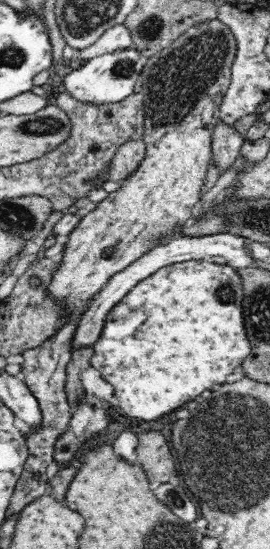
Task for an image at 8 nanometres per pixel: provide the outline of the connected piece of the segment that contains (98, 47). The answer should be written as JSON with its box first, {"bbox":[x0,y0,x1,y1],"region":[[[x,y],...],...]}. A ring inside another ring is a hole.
{"bbox":[73,24,134,63],"region":[[[118,24],[107,29],[96,43],[93,43],[86,49],[78,50],[76,56],[73,57],[74,63],[86,63],[94,57],[99,57],[105,53],[120,51],[134,47],[130,30],[125,24]]]}

